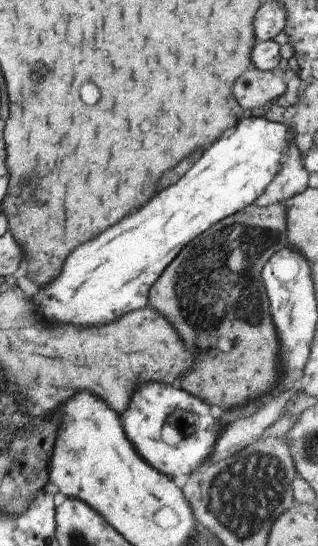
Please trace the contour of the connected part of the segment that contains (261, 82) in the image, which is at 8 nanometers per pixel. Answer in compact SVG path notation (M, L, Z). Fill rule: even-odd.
M250 67L234 85L234 97L244 109L268 107L286 93L289 74L281 68L258 71Z

